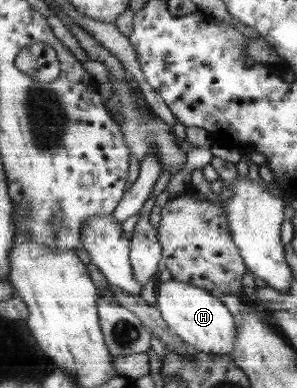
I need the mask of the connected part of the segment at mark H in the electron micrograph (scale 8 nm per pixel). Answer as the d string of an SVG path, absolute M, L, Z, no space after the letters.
M173 279L157 281L154 292L155 307L158 308L161 318L186 345L195 351L212 355L230 354L233 351L237 340L237 327L234 327L232 315L218 298L212 297L212 294L200 287Z

